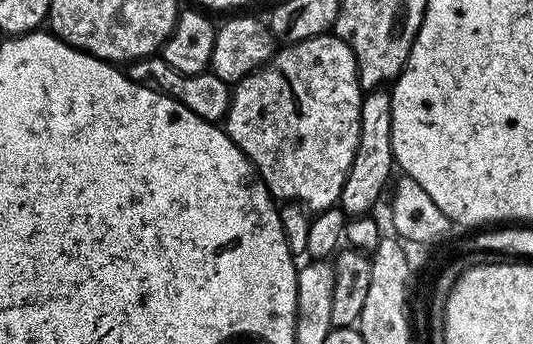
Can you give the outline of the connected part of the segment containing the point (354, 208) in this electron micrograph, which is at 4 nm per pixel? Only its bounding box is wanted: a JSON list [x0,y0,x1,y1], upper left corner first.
[339,87,395,215]

